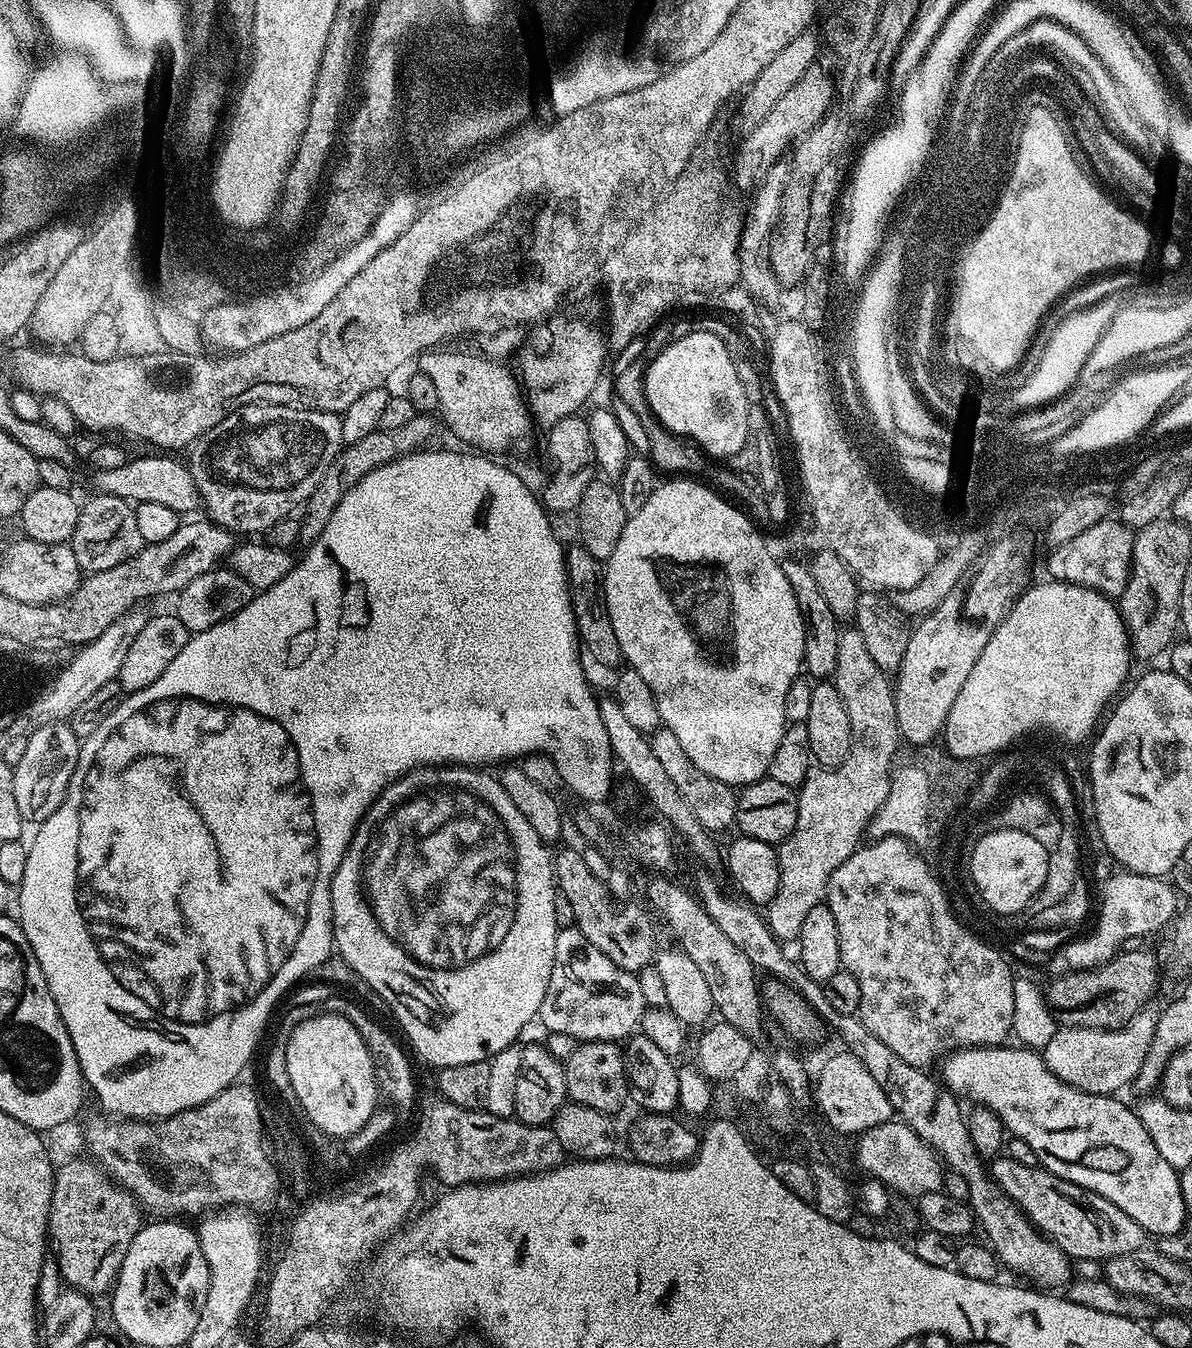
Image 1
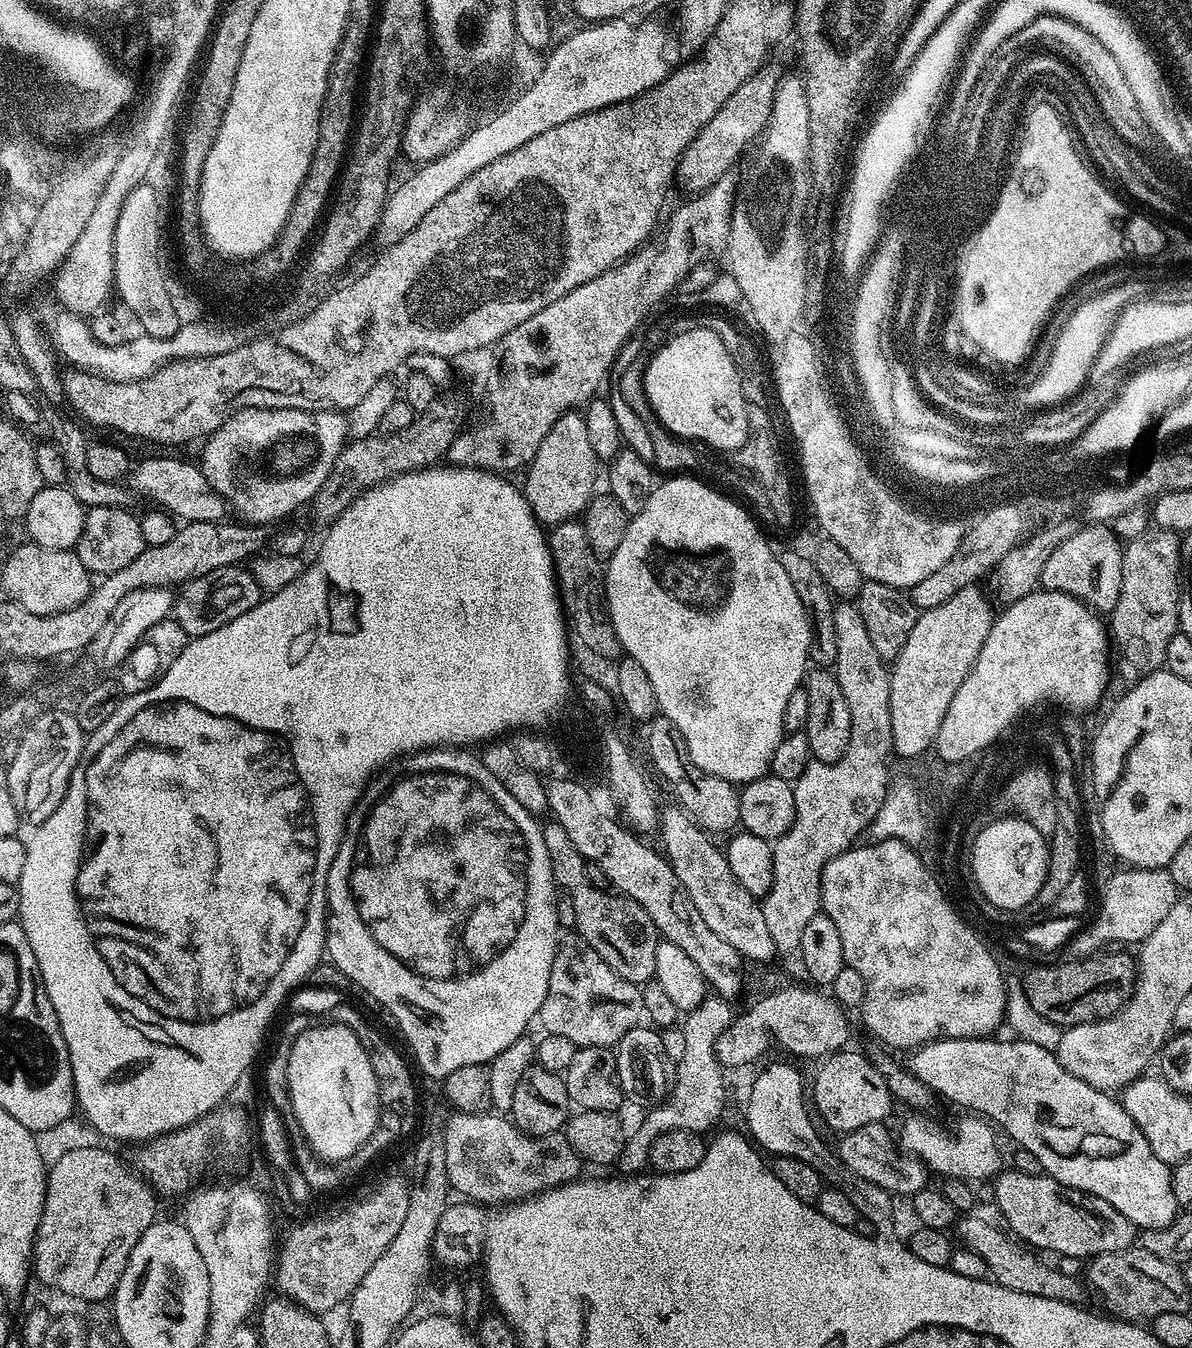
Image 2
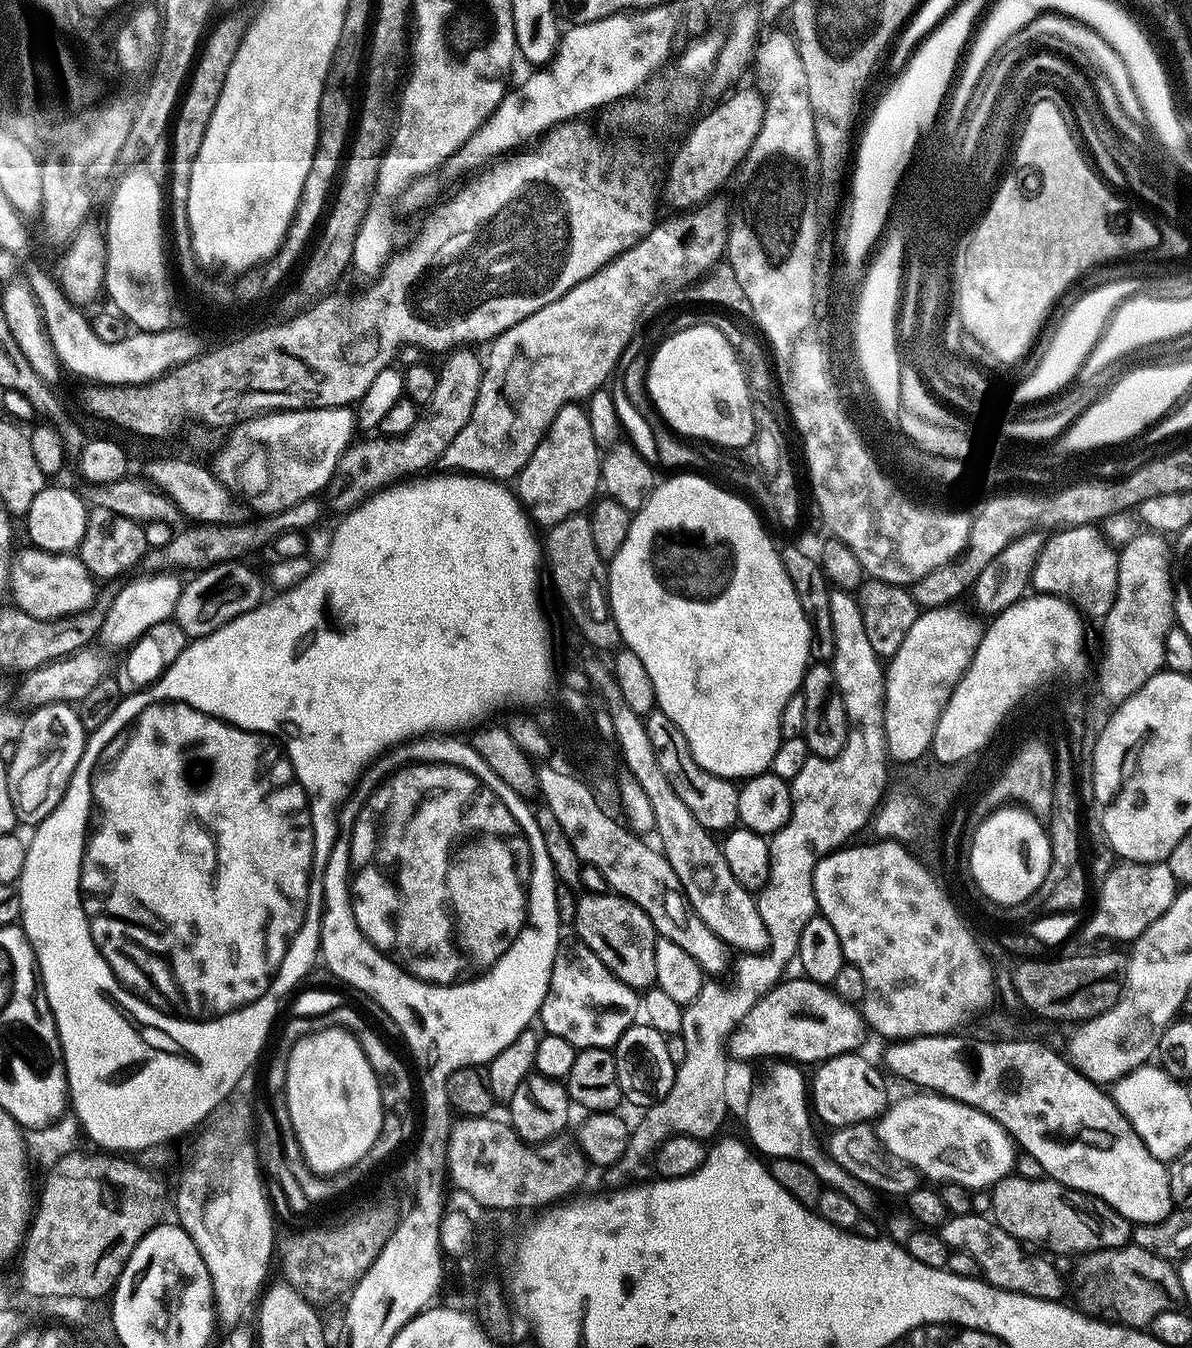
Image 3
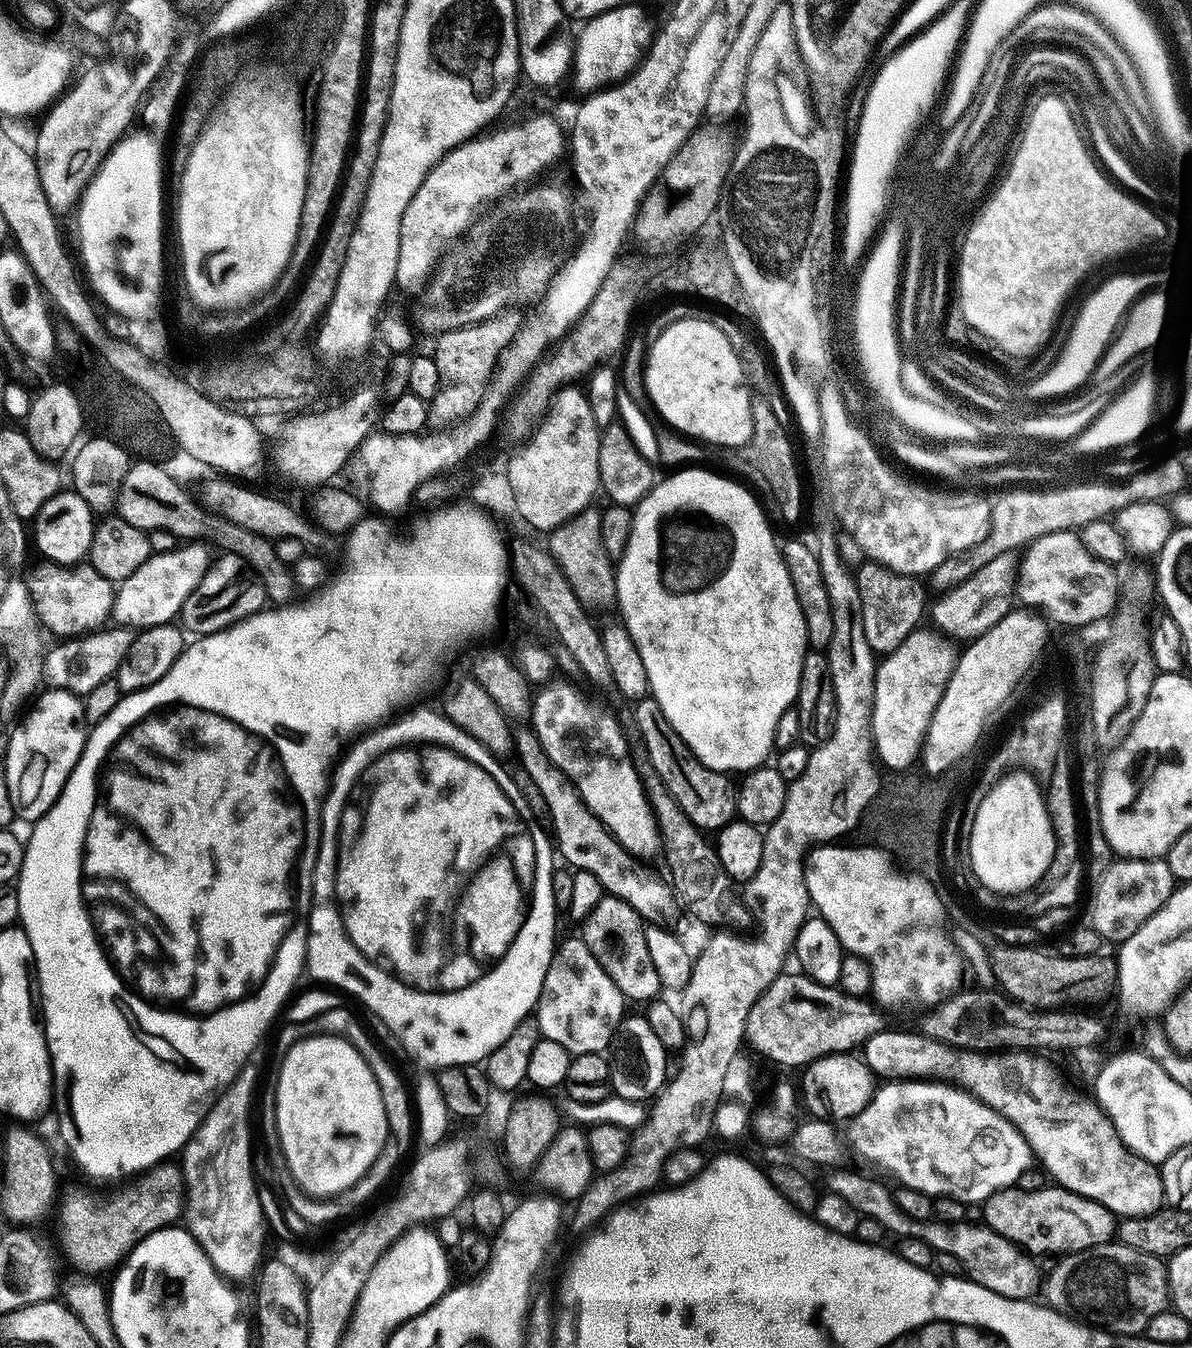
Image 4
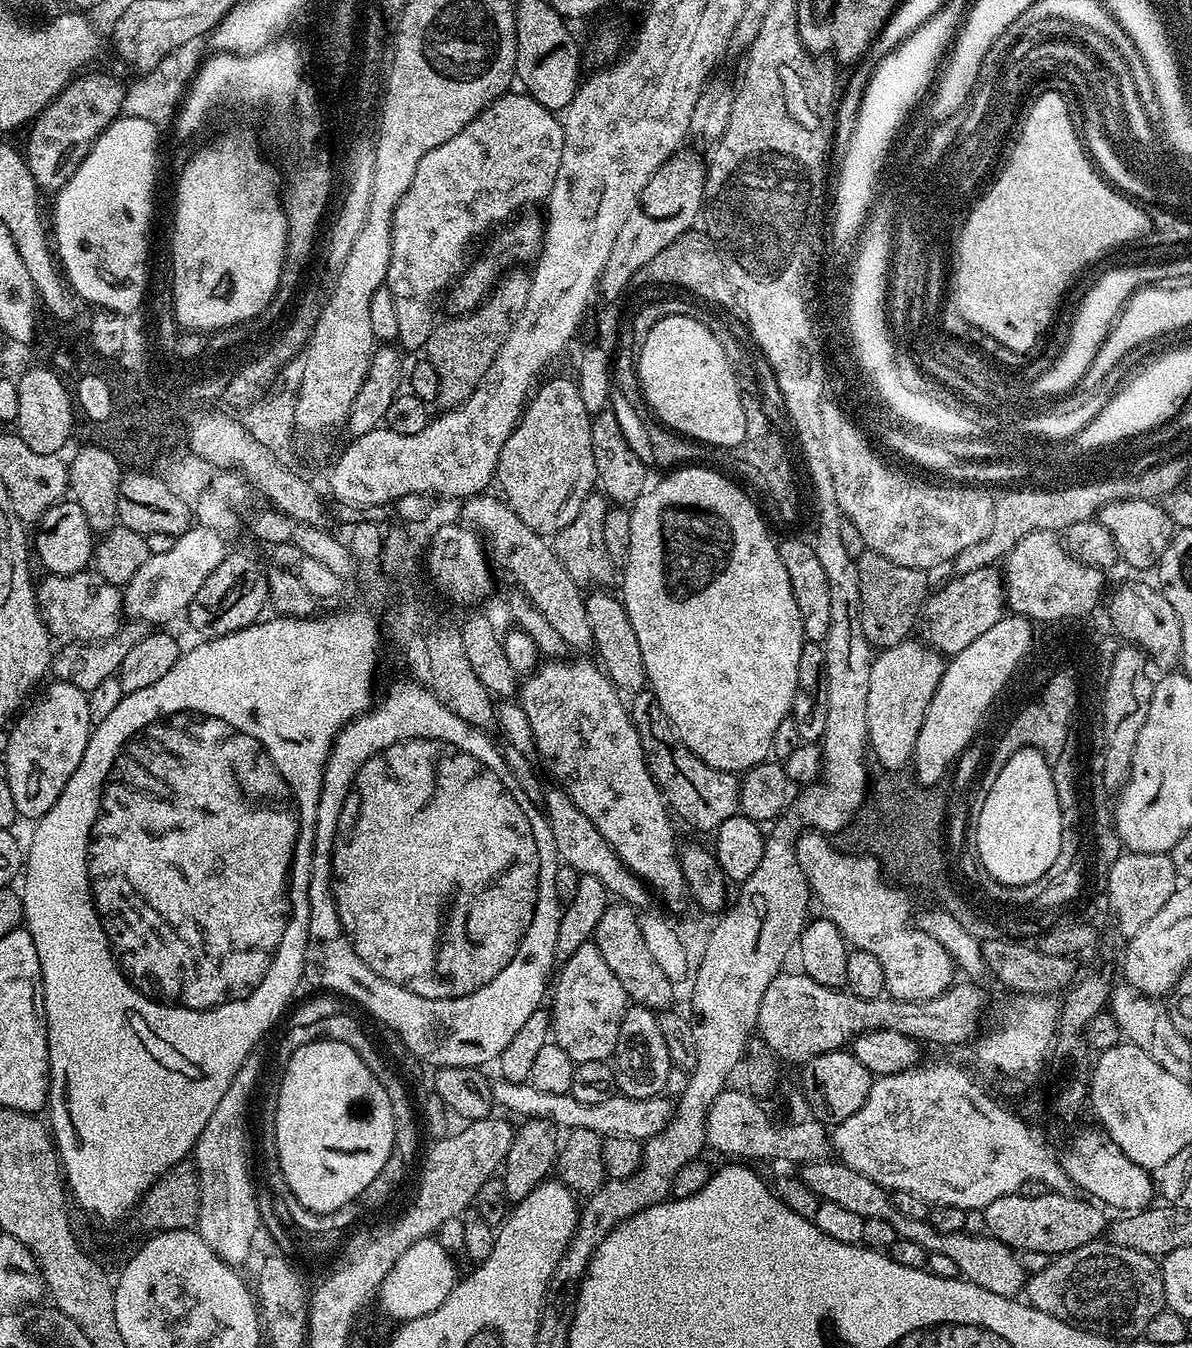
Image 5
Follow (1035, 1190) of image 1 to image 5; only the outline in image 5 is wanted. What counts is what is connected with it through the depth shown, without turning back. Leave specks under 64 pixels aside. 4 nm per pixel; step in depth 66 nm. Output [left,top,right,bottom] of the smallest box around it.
[983,1190,1106,1257]

